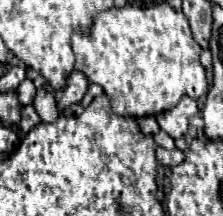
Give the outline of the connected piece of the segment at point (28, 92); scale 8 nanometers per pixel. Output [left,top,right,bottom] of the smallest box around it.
[16,78,36,106]

